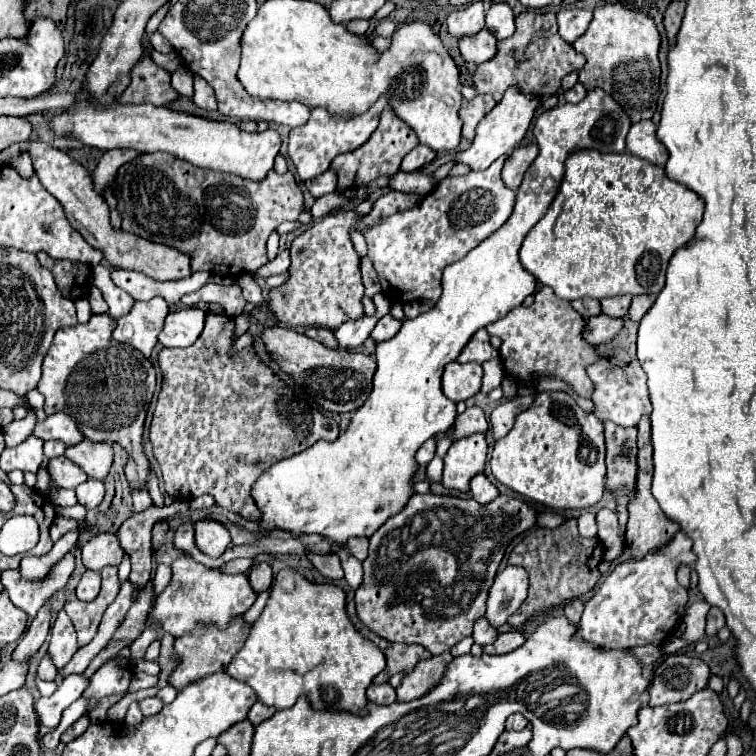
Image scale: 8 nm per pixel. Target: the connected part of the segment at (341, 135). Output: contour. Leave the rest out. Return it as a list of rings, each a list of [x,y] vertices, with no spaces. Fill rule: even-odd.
[[[378,99],[364,115],[350,117],[350,119],[340,119],[336,115],[330,115],[326,109],[314,109],[306,125],[294,127],[290,131],[288,155],[290,155],[292,163],[296,165],[300,179],[302,181],[314,179],[318,173],[328,171],[334,157],[338,157],[340,153],[354,151],[360,145],[364,145],[370,139],[370,135],[376,131],[378,121],[380,121],[380,113],[384,107],[386,107],[386,99]]]

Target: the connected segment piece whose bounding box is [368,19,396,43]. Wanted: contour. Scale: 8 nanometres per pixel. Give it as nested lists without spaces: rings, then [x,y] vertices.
[[[383,19],[379,22],[378,26],[375,28],[372,34],[368,37],[368,41],[372,43],[372,39],[374,39],[374,37],[378,35],[389,38],[392,36],[395,29],[396,29],[396,26],[393,22],[391,22],[388,19]]]

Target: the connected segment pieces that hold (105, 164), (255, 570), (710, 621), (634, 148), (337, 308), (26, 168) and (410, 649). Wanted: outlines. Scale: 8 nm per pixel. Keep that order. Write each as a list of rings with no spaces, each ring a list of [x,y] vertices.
[[[114,149],[114,151],[106,151],[106,153],[100,157],[96,169],[94,169],[92,175],[90,175],[90,177],[92,177],[92,183],[94,183],[94,189],[100,191],[98,195],[104,195],[104,191],[110,189],[110,183],[114,181],[114,175],[116,175],[118,167],[124,165],[124,163],[128,163],[128,161],[134,159],[136,155],[138,155],[138,151]]]
[[[256,563],[252,569],[250,569],[250,585],[252,585],[252,589],[256,591],[256,593],[262,593],[262,591],[266,591],[268,587],[270,587],[270,583],[272,583],[272,569],[270,569],[270,565],[268,563]]]
[[[712,607],[706,619],[706,637],[714,637],[722,627],[724,627],[724,615],[718,607]]]
[[[638,121],[630,127],[630,133],[626,137],[626,151],[658,167],[664,167],[668,159],[668,151],[664,143],[658,141],[656,125],[652,121]]]
[[[390,191],[374,201],[374,207],[368,215],[354,215],[354,209],[340,209],[318,219],[318,223],[298,235],[290,245],[292,265],[288,269],[288,279],[270,289],[268,295],[268,305],[276,321],[288,327],[318,325],[336,331],[342,323],[360,319],[364,315],[364,285],[360,279],[360,255],[354,249],[350,229],[362,231],[374,223],[380,223],[380,219],[394,215],[396,211],[416,207],[420,201],[420,195]]]
[[[24,151],[20,157],[12,159],[10,165],[12,165],[14,169],[18,169],[18,173],[20,173],[22,177],[30,177],[30,175],[34,173],[34,169],[32,169],[32,161],[30,161],[30,157],[28,157],[26,151]]]
[[[374,633],[368,635],[380,649],[382,653],[386,655],[386,669],[382,673],[378,673],[374,677],[374,683],[380,685],[380,683],[388,683],[388,679],[394,675],[394,673],[410,673],[412,667],[422,661],[422,659],[428,659],[430,657],[430,651],[426,651],[422,645],[404,645],[404,643],[390,643]]]

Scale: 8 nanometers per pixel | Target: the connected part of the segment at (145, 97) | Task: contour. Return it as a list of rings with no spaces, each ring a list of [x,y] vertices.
[[[142,57],[132,69],[132,81],[118,103],[152,103],[168,105],[178,93],[170,85],[170,73],[158,67],[152,59]]]

